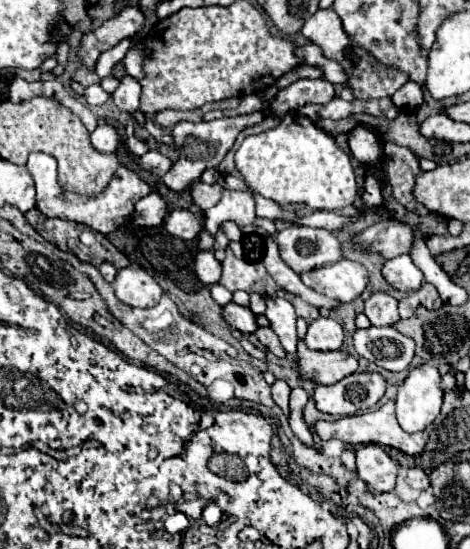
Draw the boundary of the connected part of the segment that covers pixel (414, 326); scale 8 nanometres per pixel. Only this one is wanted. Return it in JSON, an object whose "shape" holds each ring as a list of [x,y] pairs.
{"shape":[[[410,317],[410,319],[400,319],[398,323],[394,323],[394,327],[406,335],[406,337],[412,337],[416,341],[416,355],[424,357],[424,359],[430,359],[432,355],[424,351],[424,331],[422,331],[422,323],[418,321],[418,317]]]}

